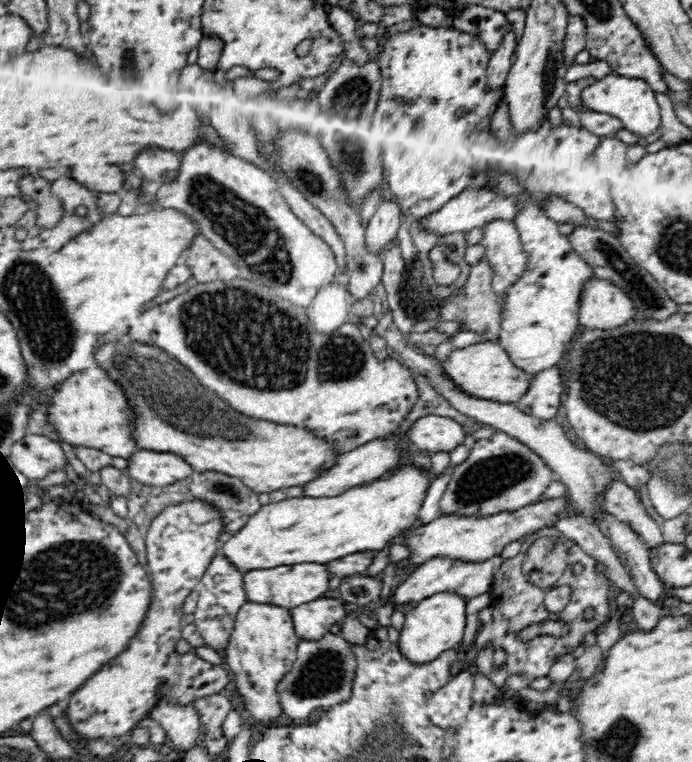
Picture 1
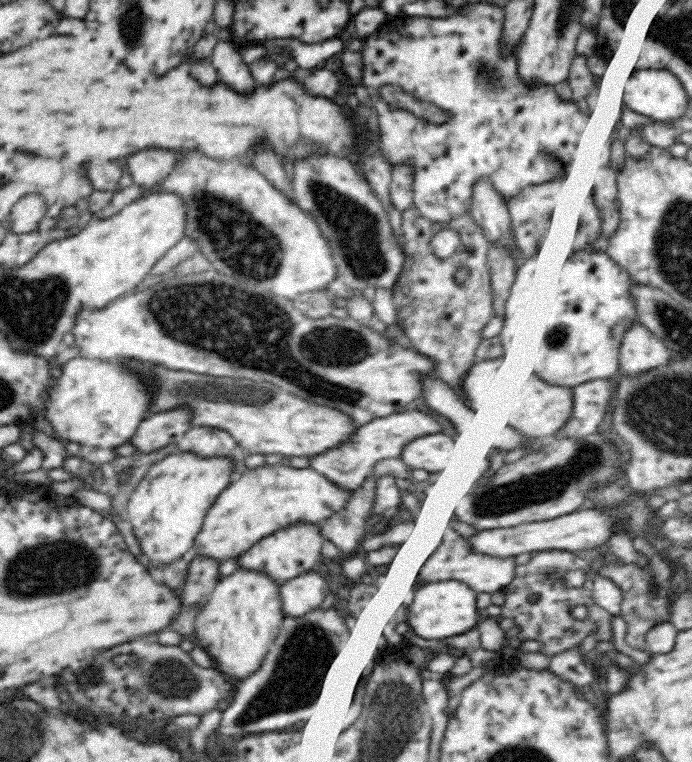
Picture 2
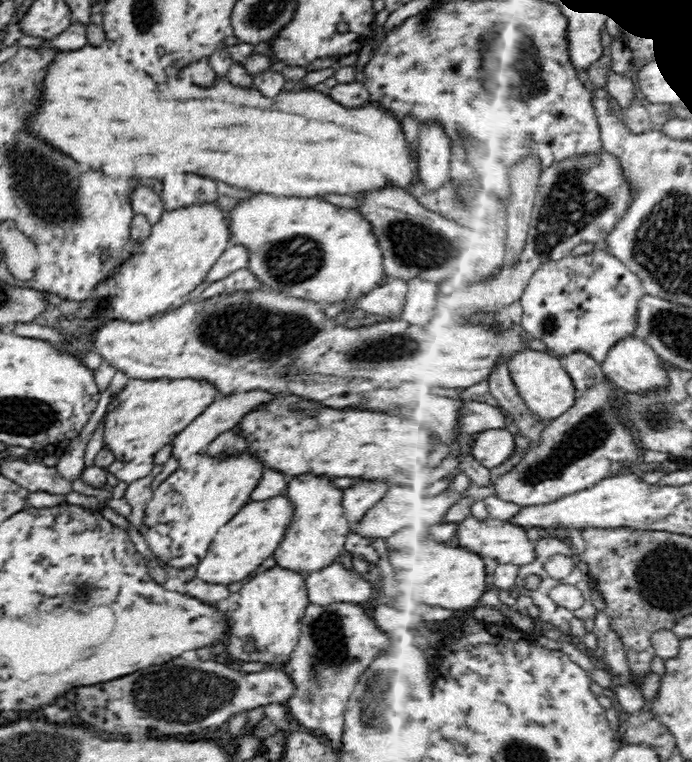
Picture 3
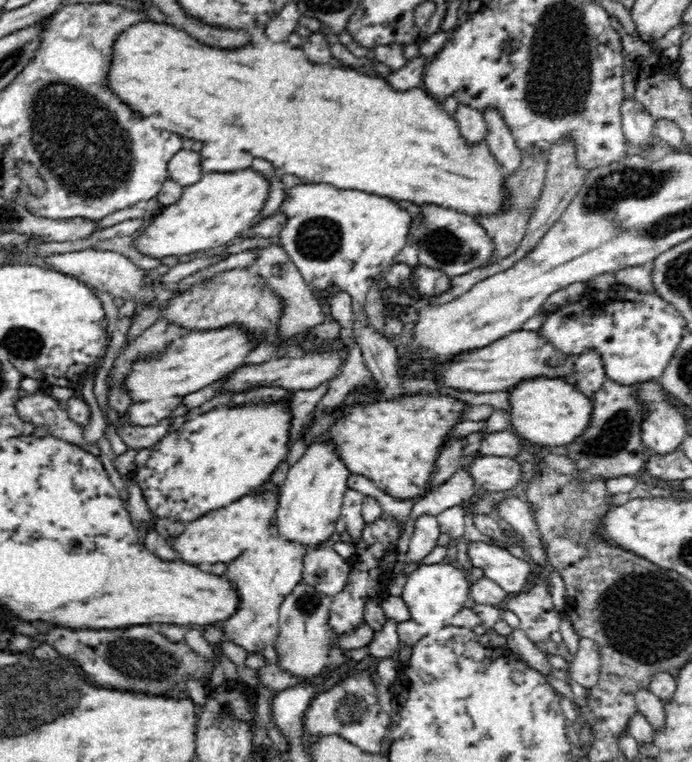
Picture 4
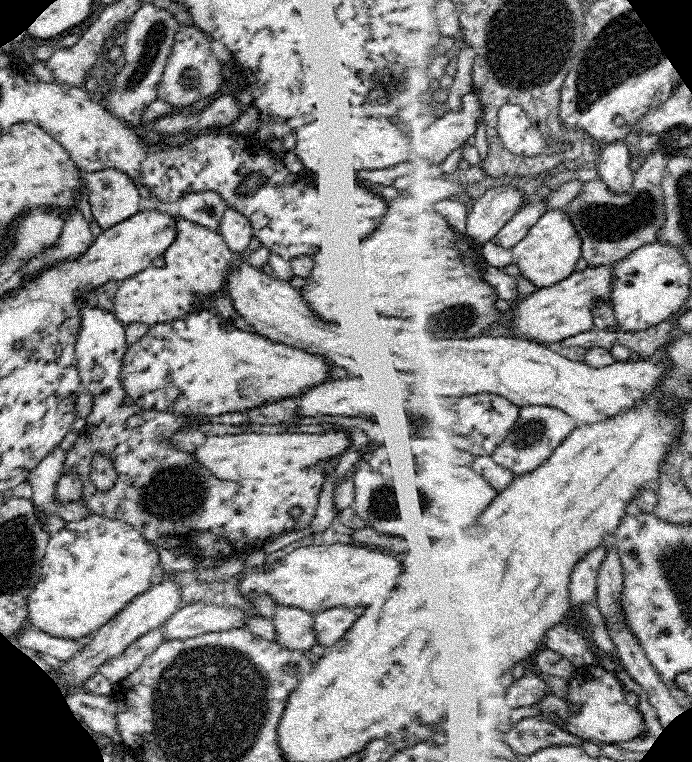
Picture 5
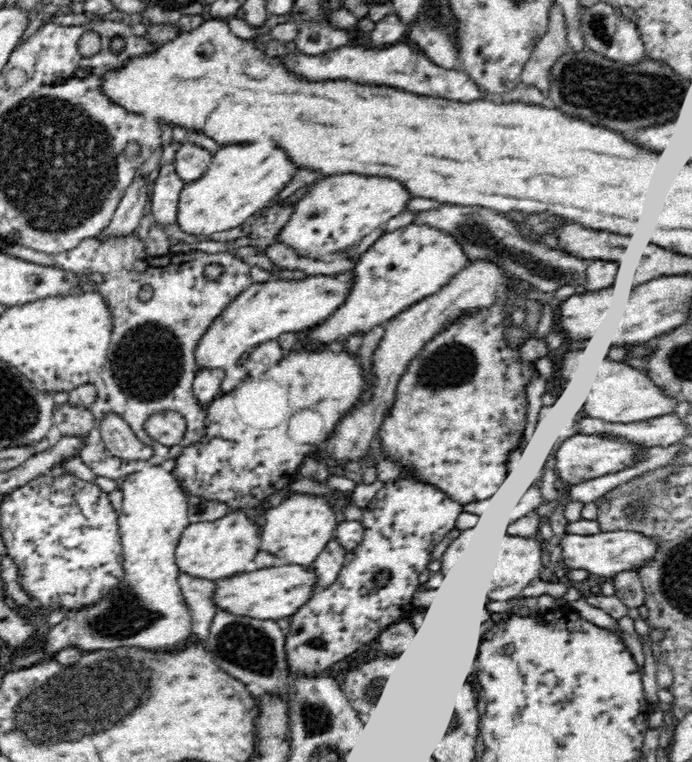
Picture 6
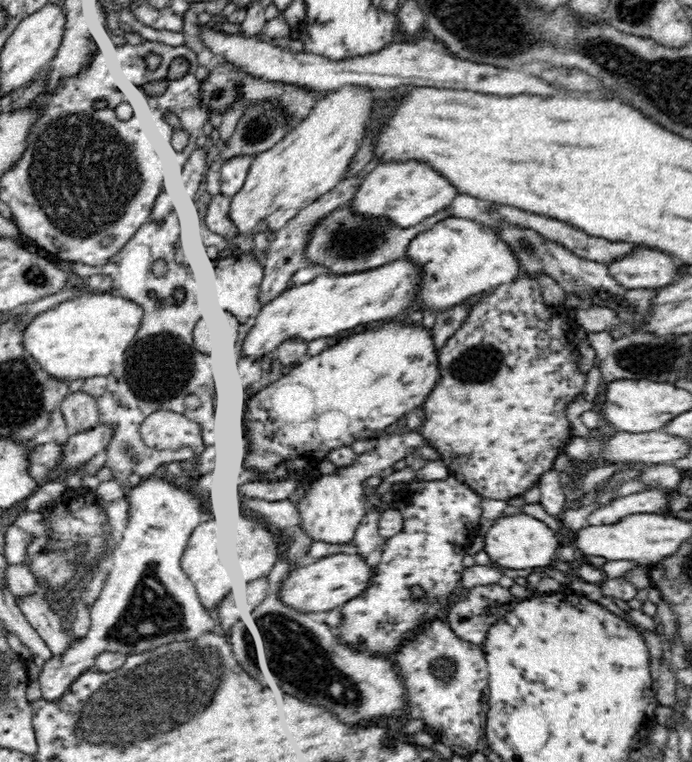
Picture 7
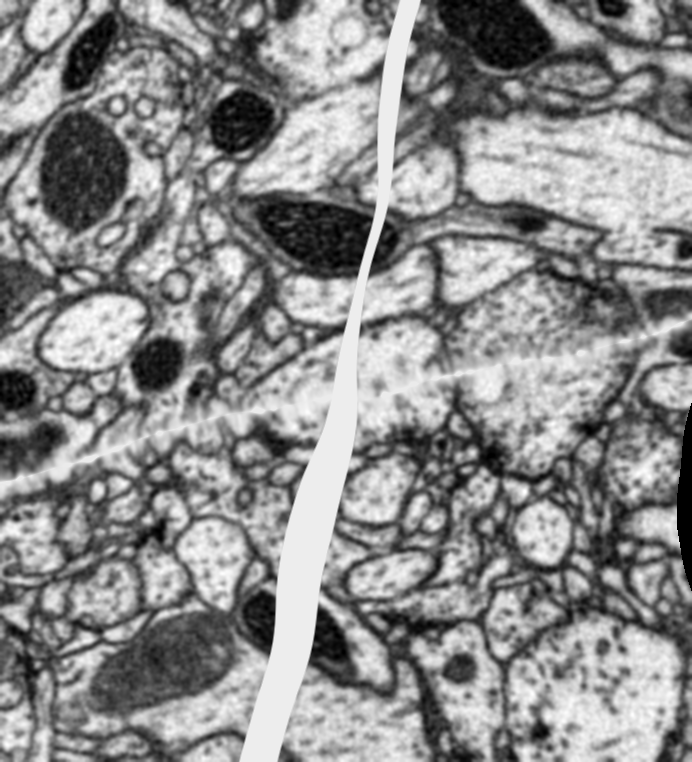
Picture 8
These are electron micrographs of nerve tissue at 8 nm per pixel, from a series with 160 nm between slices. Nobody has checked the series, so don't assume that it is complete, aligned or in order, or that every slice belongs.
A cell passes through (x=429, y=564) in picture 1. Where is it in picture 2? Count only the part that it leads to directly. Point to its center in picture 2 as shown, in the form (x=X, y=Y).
(x=485, y=574)

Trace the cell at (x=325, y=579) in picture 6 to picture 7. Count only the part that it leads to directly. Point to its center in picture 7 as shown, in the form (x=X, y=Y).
(x=368, y=540)

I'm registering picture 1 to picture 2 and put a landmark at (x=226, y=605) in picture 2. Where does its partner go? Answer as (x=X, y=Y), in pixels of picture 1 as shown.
(x=251, y=610)

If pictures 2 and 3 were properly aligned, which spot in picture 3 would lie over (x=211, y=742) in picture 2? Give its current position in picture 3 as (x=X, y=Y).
(x=233, y=753)

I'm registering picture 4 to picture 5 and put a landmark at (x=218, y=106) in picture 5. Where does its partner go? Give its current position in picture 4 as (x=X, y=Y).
(x=371, y=672)

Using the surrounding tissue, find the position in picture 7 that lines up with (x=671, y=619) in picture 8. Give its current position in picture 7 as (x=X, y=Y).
(x=658, y=607)

